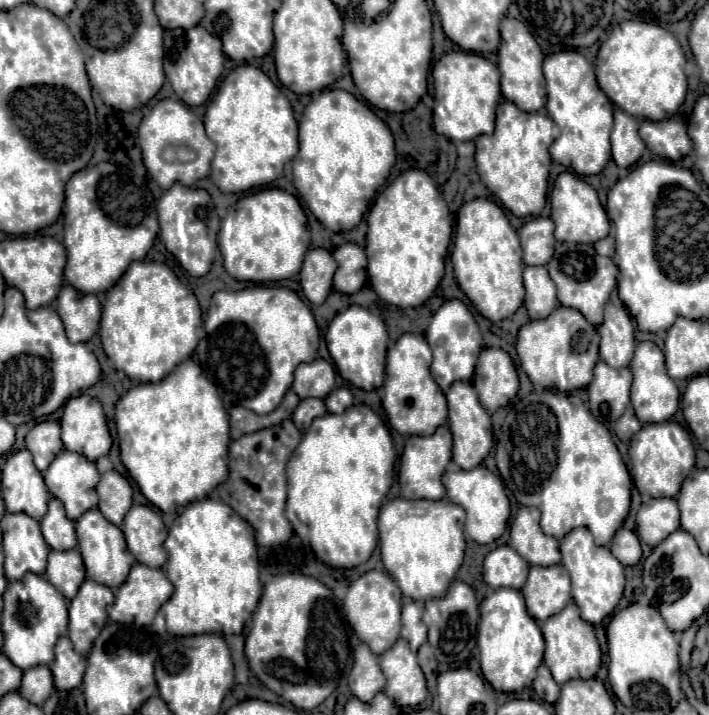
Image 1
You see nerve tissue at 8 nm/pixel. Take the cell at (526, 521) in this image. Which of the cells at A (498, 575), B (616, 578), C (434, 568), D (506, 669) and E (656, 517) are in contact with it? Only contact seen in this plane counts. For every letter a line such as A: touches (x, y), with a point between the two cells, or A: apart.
A: touches (519, 554)
B: touches (559, 551)
C: apart
D: apart
E: apart

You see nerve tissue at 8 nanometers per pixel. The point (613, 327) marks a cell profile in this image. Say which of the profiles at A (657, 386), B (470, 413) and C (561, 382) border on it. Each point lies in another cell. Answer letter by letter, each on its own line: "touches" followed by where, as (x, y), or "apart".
A: touches (632, 354)
B: apart
C: touches (599, 342)

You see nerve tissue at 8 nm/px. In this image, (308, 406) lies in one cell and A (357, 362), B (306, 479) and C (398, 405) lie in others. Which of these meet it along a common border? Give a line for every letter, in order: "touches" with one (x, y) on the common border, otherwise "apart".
A: apart
B: touches (314, 420)
C: apart

